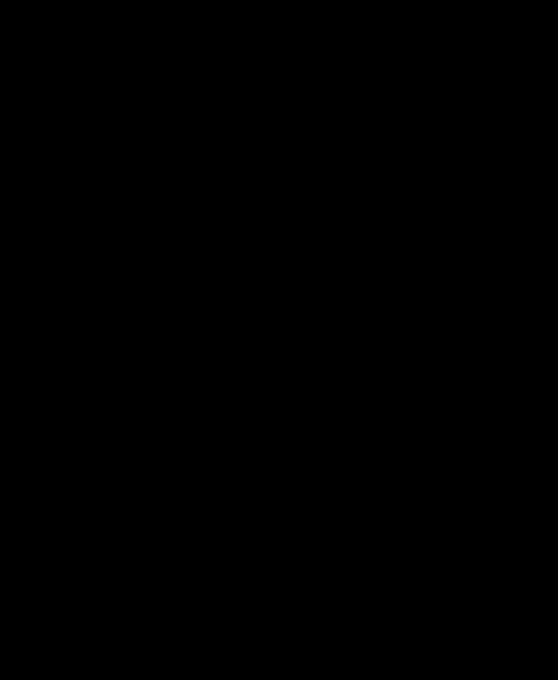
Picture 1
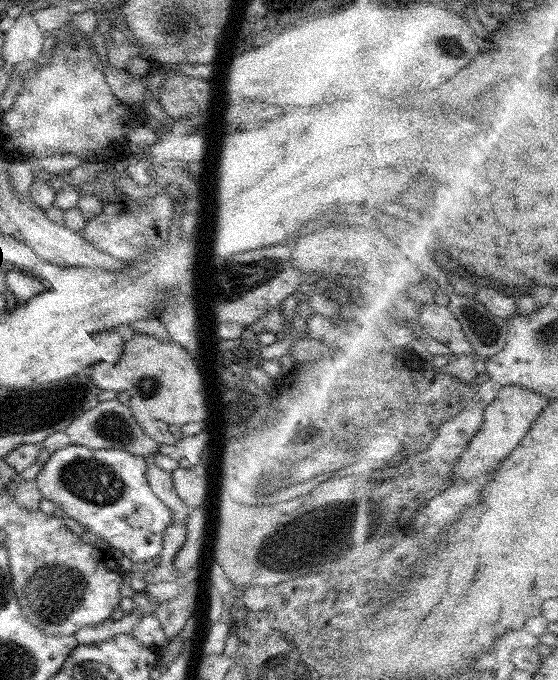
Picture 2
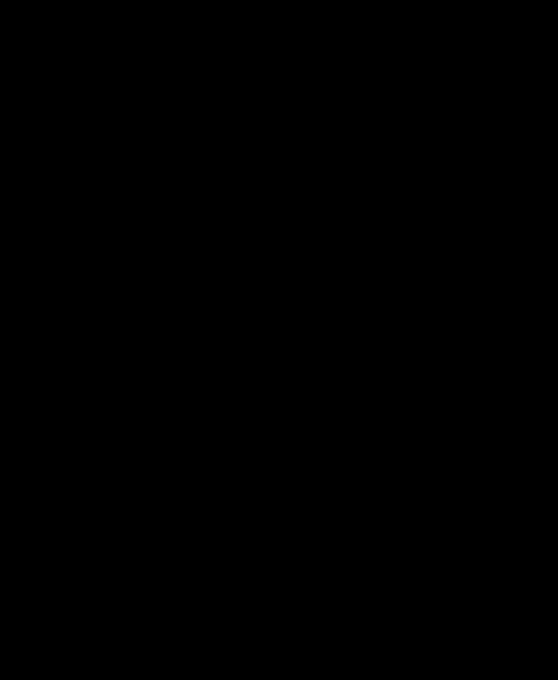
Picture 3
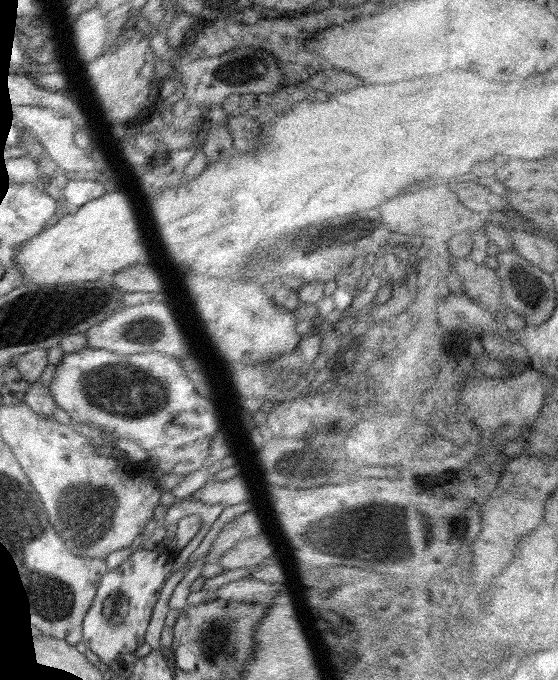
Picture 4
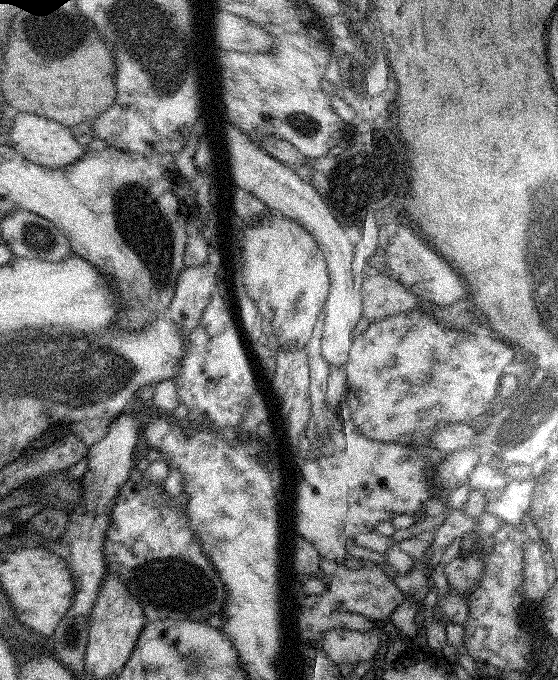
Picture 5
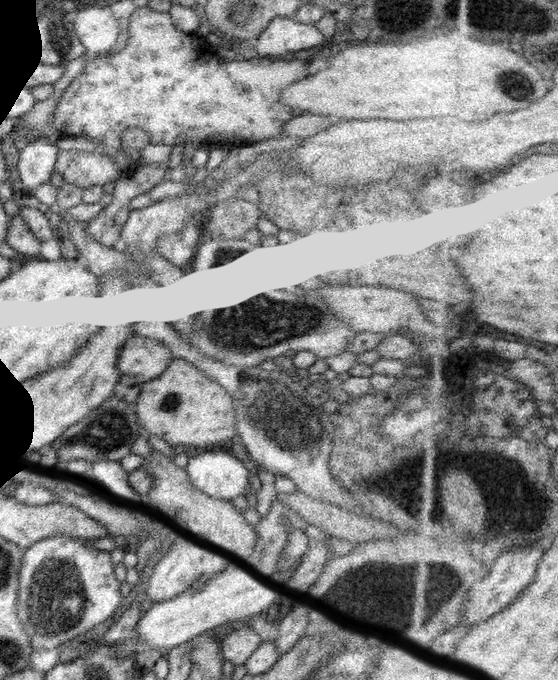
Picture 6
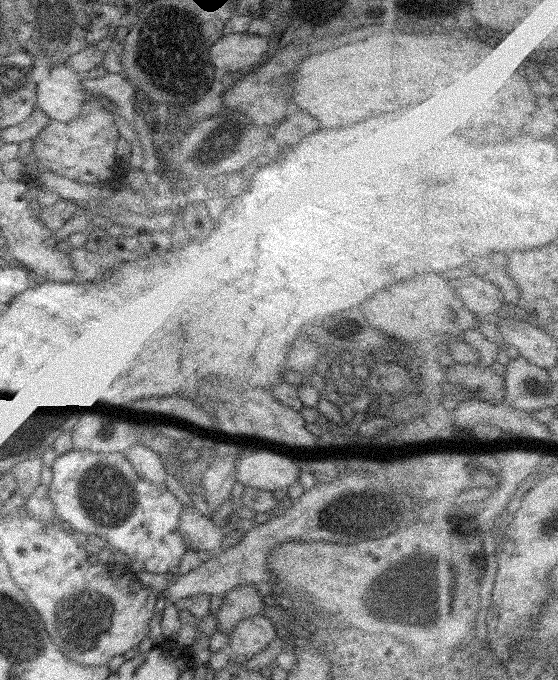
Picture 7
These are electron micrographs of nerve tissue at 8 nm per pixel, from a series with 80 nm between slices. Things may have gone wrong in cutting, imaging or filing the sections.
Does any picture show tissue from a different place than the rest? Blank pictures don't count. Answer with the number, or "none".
5

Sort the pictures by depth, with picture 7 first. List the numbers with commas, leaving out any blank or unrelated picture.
7, 4, 2, 6

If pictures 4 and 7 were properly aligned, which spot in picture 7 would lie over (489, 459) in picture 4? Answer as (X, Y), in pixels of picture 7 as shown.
(513, 488)

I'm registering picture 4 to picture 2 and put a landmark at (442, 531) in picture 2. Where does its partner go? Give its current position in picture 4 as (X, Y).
(495, 542)

